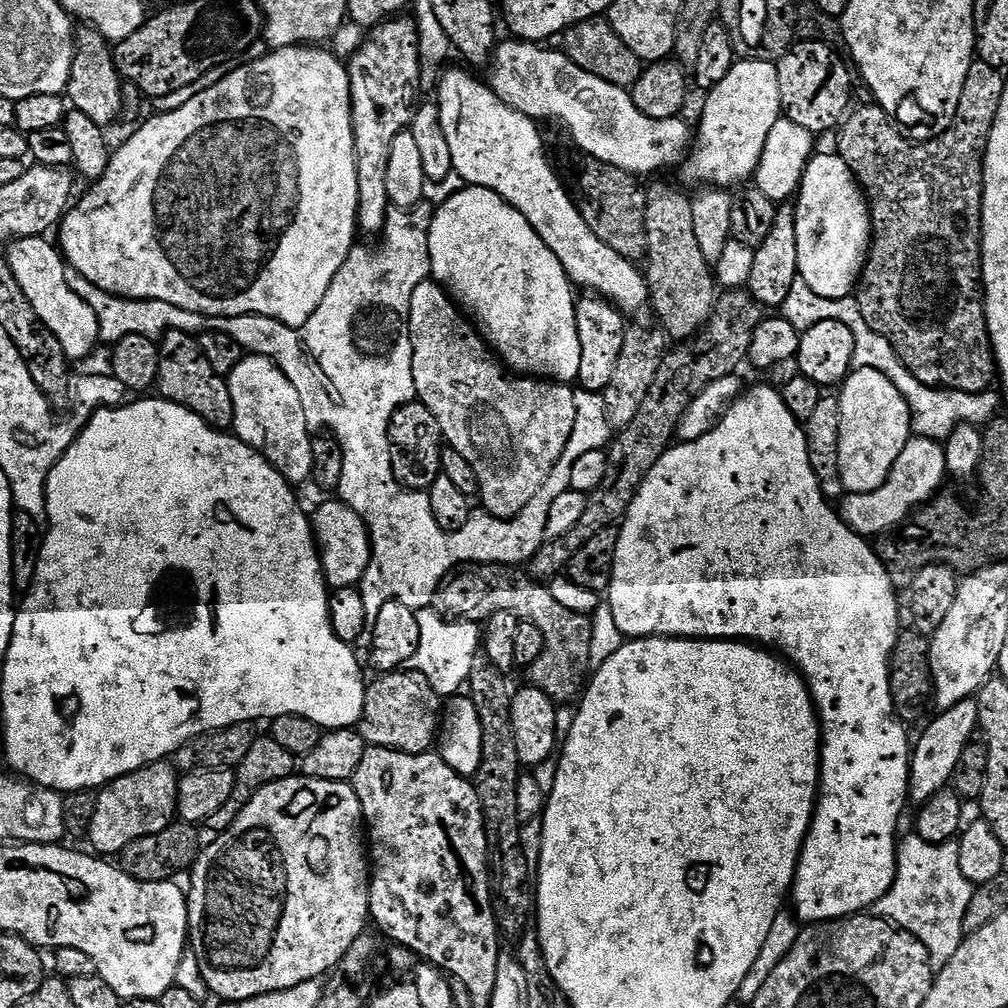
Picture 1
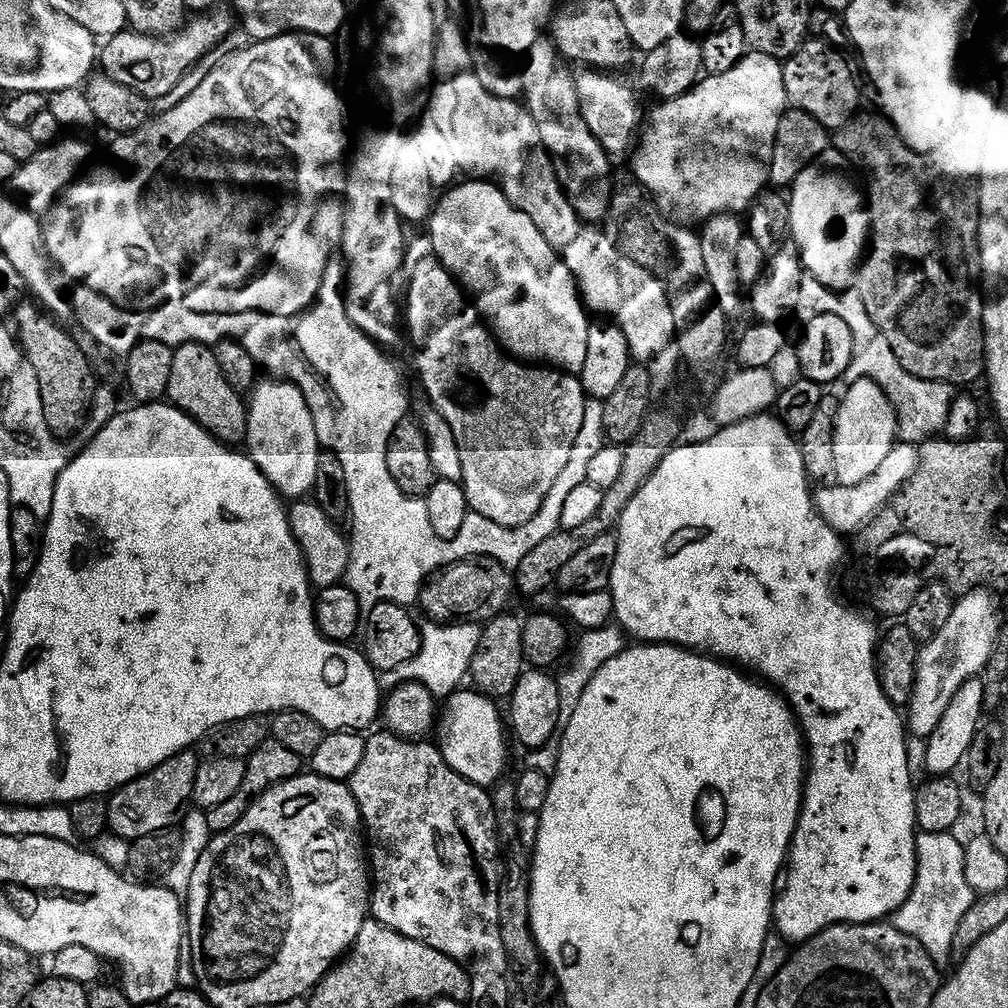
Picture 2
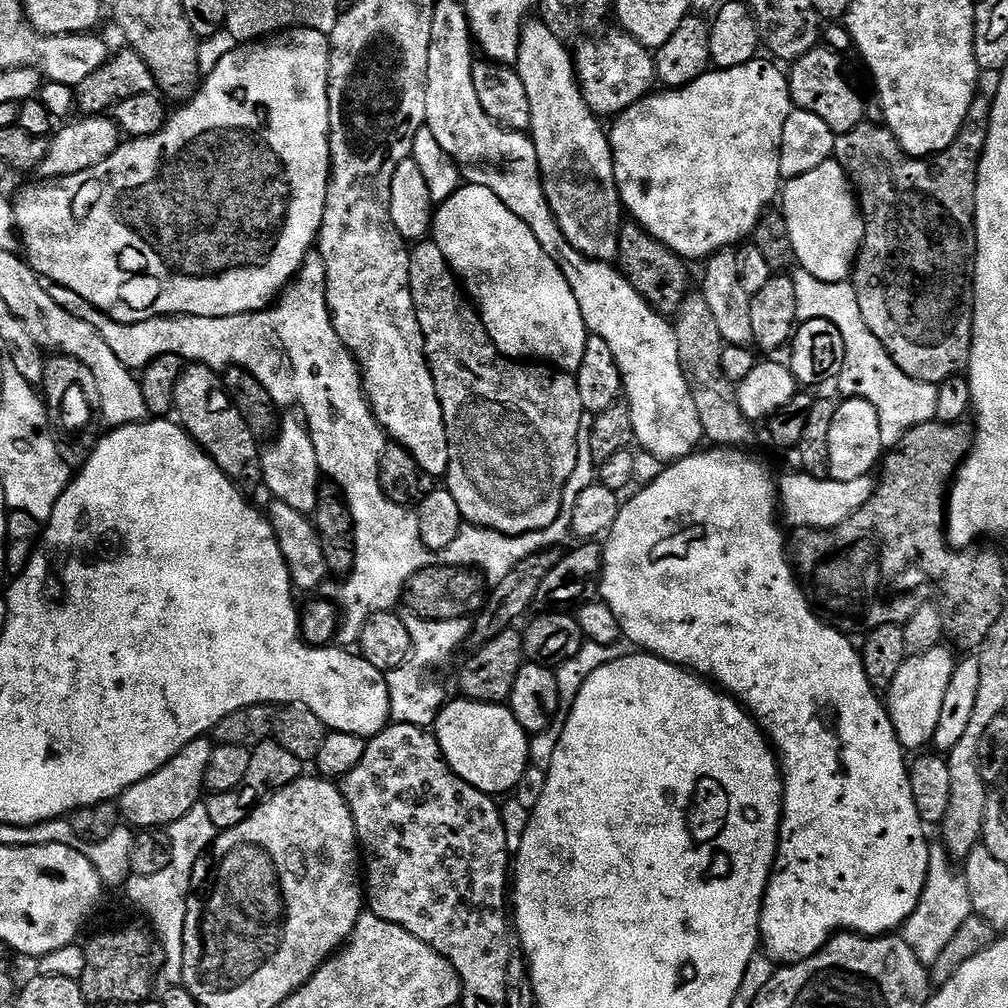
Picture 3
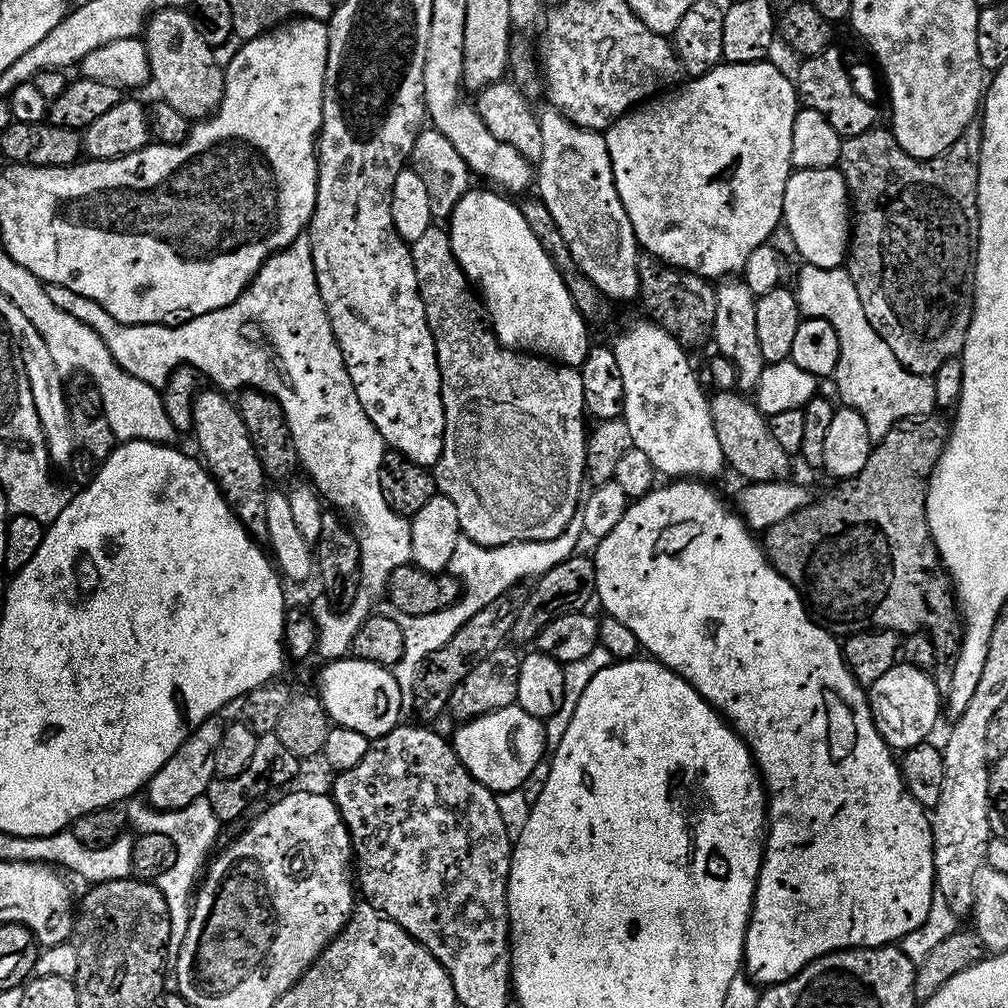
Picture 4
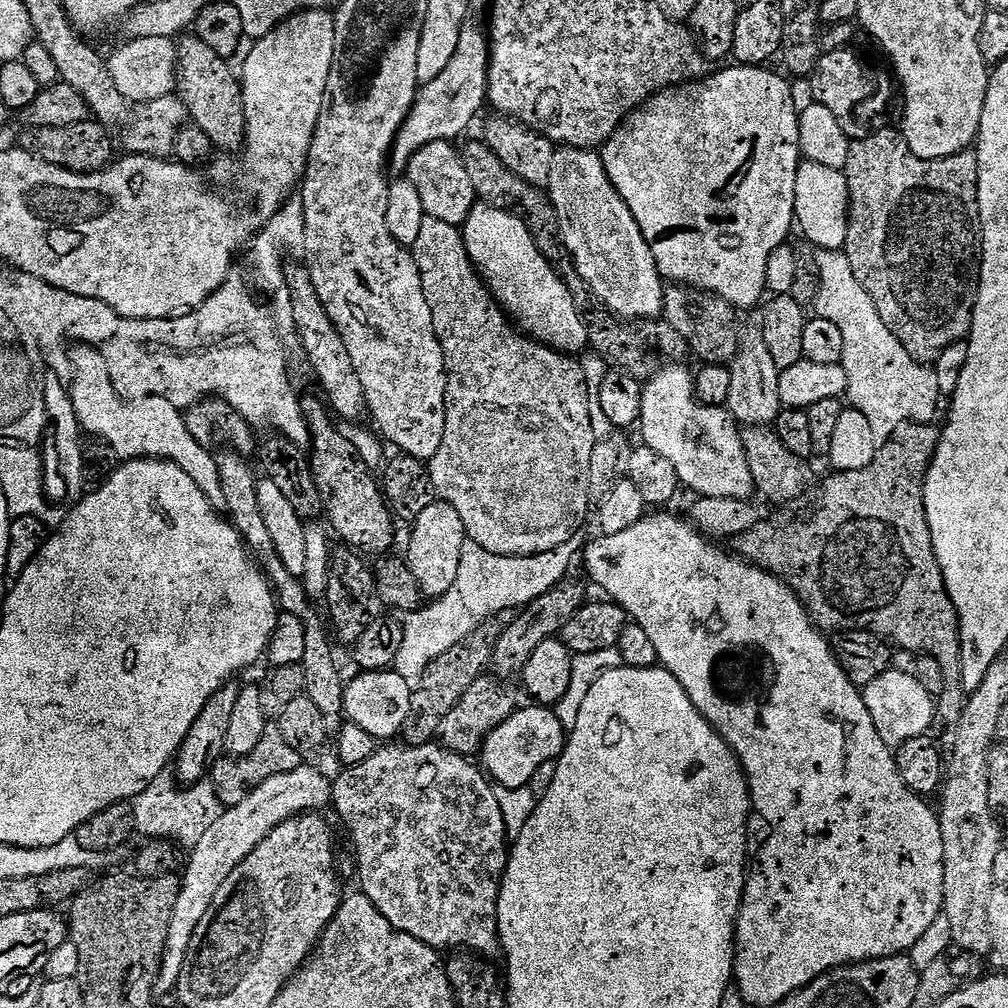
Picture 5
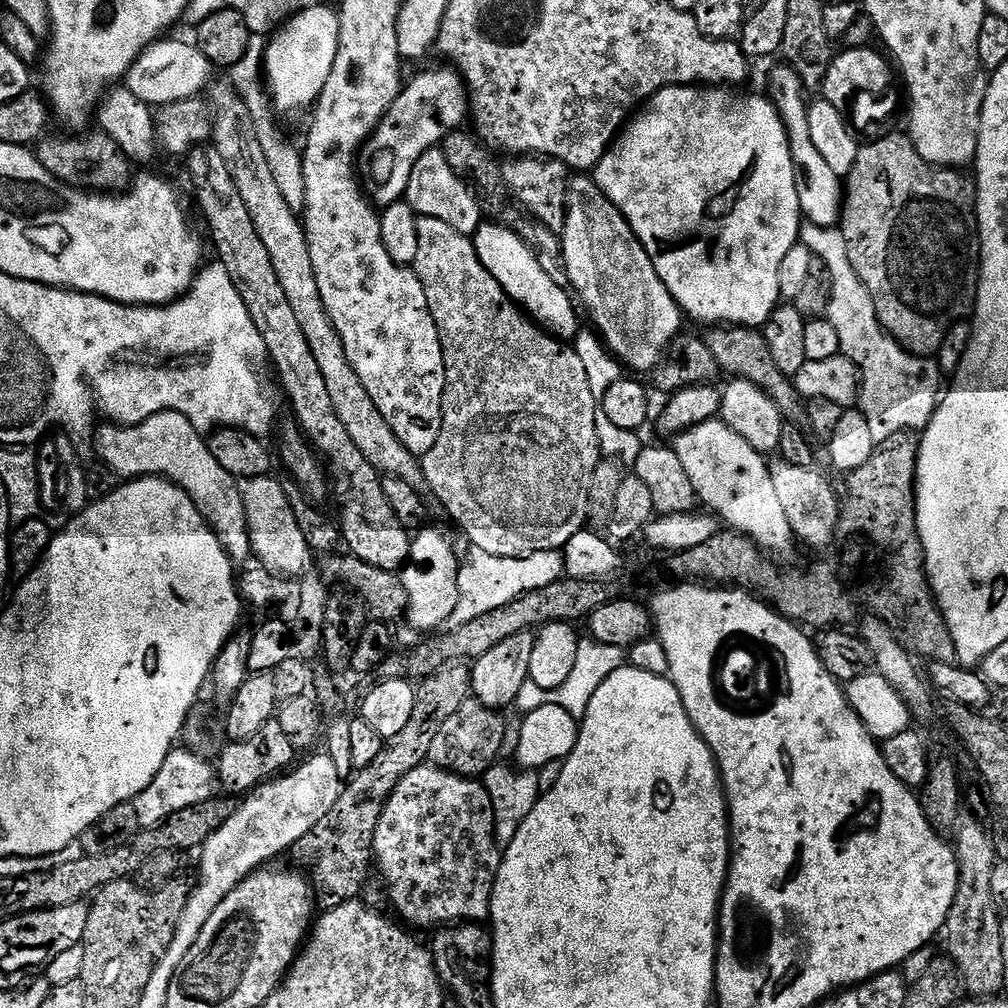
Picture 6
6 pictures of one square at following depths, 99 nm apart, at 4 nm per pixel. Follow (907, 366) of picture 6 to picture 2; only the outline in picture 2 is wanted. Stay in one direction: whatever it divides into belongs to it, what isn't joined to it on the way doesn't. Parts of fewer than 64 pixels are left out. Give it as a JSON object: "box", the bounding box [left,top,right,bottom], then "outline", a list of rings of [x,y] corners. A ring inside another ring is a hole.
{"box":[794,278,954,446],"outline":[[[805,278],[800,283],[799,300],[794,309],[795,319],[798,318],[799,323],[805,324],[814,318],[832,316],[850,326],[850,334],[854,338],[854,354],[848,367],[847,379],[852,382],[871,380],[888,395],[889,402],[896,409],[898,436],[903,443],[919,446],[925,440],[939,437],[946,426],[946,414],[950,414],[954,399],[953,385],[919,380],[910,375],[898,362],[894,350],[890,350],[890,342],[886,342],[878,326],[870,322],[870,314],[866,314],[859,295],[844,295],[848,294],[837,294],[833,289],[822,287],[816,280]]]}

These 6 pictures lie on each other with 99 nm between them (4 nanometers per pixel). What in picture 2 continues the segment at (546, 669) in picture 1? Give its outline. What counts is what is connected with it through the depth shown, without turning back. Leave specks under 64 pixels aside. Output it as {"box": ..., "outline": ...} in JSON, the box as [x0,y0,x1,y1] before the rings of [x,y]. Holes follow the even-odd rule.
{"box":[418,562,514,625],"outline":[[[453,562],[447,568],[437,572],[435,576],[429,576],[420,589],[418,608],[421,608],[428,615],[427,619],[429,621],[442,625],[453,622],[458,624],[480,624],[501,615],[507,609],[504,607],[507,606],[508,599],[512,596],[512,588],[514,592],[513,577],[499,567],[492,566],[488,567],[492,569],[488,569],[483,568],[483,566],[488,567],[480,562]]]}

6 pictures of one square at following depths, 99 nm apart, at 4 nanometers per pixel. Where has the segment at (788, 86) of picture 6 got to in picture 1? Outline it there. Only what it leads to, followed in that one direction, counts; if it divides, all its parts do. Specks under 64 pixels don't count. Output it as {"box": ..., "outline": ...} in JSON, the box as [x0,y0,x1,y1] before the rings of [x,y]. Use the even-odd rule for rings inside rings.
{"box":[794,154,872,299],"outline":[[[838,154],[813,155],[794,200],[799,279],[824,299],[853,295],[870,251],[872,217],[856,175]]]}

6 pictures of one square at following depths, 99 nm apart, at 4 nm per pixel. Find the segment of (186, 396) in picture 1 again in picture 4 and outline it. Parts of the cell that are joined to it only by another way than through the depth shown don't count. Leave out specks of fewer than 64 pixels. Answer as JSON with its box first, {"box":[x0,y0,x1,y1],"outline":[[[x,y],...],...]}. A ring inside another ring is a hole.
{"box":[192,391,270,541],"outline":[[[201,391],[192,407],[192,432],[200,447],[199,455],[238,522],[242,522],[253,540],[267,541],[266,502],[270,491],[268,475],[264,473],[262,462],[258,462],[254,442],[250,442],[250,430],[246,430],[246,422],[242,422],[239,407],[233,401],[231,404],[228,401],[231,399],[223,391],[211,391]]]}

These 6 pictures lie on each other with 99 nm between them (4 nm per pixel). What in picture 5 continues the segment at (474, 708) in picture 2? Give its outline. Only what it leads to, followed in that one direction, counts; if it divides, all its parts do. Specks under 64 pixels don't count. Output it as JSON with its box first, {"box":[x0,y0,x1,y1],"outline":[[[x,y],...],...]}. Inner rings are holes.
{"box":[483,706,566,788],"outline":[[[548,706],[531,707],[517,707],[516,711],[510,714],[510,718],[502,722],[502,726],[495,728],[484,739],[483,771],[501,788],[529,787],[534,778],[534,770],[538,770],[542,762],[557,761],[564,753],[566,731],[555,711]]]}

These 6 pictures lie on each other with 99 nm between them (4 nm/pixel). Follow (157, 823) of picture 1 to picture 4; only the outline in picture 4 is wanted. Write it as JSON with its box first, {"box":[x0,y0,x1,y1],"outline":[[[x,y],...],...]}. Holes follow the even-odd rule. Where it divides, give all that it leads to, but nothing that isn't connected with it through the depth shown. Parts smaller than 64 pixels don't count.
{"box":[146,718,226,812],"outline":[[[213,718],[202,722],[188,735],[186,742],[182,742],[180,749],[154,774],[154,778],[146,789],[146,800],[157,812],[185,812],[194,802],[207,797],[212,781],[217,779],[214,758],[222,746],[222,738],[226,727],[225,721],[220,718]]]}

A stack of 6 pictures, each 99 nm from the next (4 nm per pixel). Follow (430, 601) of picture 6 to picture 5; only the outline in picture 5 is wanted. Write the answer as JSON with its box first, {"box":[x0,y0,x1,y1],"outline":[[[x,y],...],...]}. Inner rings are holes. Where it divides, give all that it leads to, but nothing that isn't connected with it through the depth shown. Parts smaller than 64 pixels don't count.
{"box":[407,498,466,597],"outline":[[[438,498],[423,514],[418,514],[411,528],[407,566],[425,597],[442,597],[446,590],[450,590],[450,586],[454,586],[454,578],[458,578],[458,562],[462,562],[462,546],[466,539],[462,518],[458,518],[458,510],[454,510],[454,506]]]}

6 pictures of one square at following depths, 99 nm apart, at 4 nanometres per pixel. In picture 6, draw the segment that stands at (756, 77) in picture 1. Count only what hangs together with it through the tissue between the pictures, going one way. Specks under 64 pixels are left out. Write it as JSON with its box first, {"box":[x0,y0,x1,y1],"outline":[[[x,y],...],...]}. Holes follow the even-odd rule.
{"box":[594,86,802,329],"outline":[[[669,86],[661,92],[655,92],[631,117],[622,134],[612,141],[608,151],[595,166],[594,179],[602,194],[606,194],[606,198],[610,198],[614,206],[618,206],[618,210],[642,242],[650,262],[654,262],[654,270],[658,270],[658,278],[662,278],[666,290],[670,290],[670,294],[676,299],[681,313],[688,315],[689,312],[694,319],[701,320],[707,326],[759,329],[781,303],[778,273],[782,271],[782,262],[786,259],[787,252],[800,239],[802,213],[788,135],[776,105],[767,95],[747,96],[740,91],[744,90],[733,90],[728,86]]]}

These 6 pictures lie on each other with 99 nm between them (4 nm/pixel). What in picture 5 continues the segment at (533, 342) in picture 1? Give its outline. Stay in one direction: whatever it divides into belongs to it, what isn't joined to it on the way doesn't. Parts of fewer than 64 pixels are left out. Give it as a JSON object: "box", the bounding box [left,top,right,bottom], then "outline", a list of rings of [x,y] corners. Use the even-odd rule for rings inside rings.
{"box":[462,202,588,354],"outline":[[[477,202],[462,226],[462,235],[473,266],[488,285],[492,295],[496,297],[500,307],[518,325],[519,331],[556,352],[580,354],[576,352],[588,348],[584,317],[581,309],[576,309],[577,297],[558,278],[558,274],[548,265],[546,258],[538,254],[538,246],[534,246],[534,238],[530,238],[530,230],[526,230],[526,226],[518,222],[518,218],[514,218],[500,208],[491,208],[488,204]]]}

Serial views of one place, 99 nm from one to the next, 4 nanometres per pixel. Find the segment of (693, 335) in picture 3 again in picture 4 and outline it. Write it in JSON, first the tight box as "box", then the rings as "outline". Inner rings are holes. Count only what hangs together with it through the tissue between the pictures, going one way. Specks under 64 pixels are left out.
{"box":[710,391,793,484],"outline":[[[739,391],[716,392],[711,397],[710,403],[714,426],[718,430],[718,442],[722,442],[727,467],[733,468],[741,476],[741,481],[761,484],[762,482],[784,482],[791,477],[788,475],[792,472],[793,457],[788,456],[786,450],[782,450],[780,443],[774,439],[774,434],[770,434],[768,417],[756,407],[747,395],[741,394]]]}

